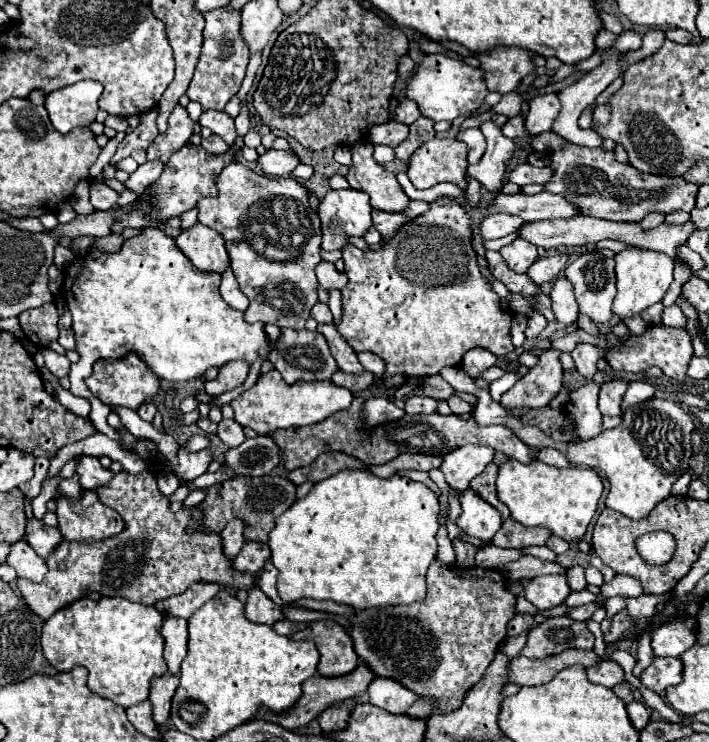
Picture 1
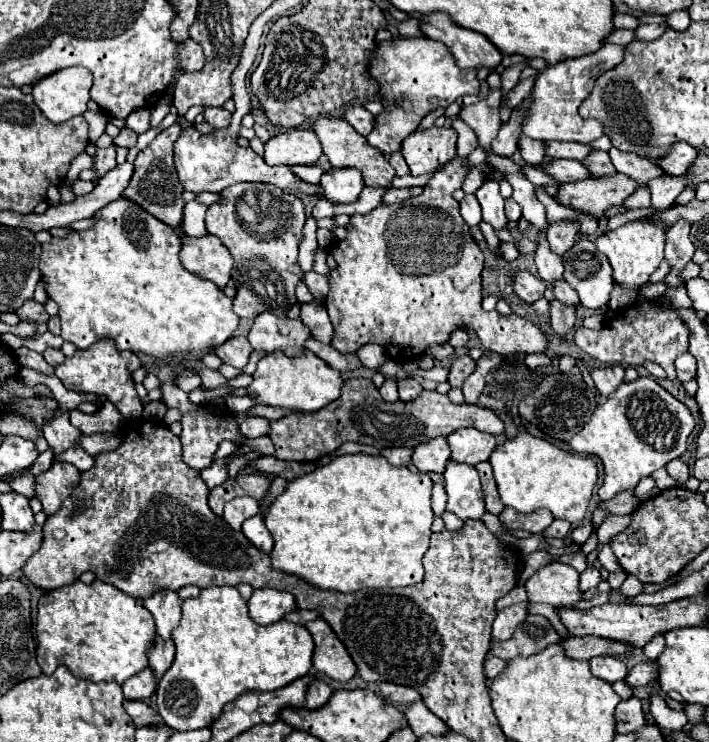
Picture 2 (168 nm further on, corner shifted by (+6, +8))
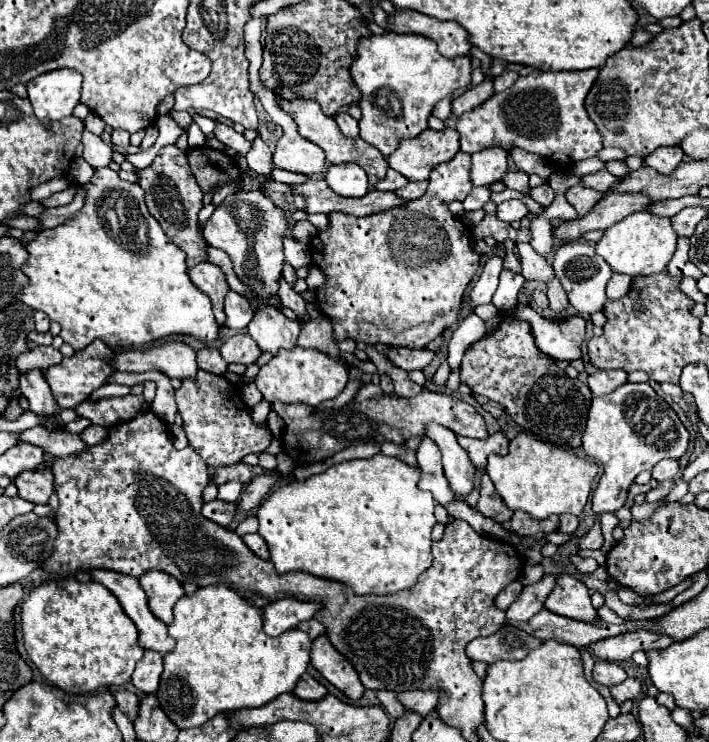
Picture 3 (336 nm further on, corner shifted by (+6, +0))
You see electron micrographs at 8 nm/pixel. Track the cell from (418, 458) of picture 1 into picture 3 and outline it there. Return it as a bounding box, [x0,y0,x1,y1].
[417,438,453,504]

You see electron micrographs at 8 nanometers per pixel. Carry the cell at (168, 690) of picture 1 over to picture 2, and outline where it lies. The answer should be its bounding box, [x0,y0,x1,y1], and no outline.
[147,636,175,676]

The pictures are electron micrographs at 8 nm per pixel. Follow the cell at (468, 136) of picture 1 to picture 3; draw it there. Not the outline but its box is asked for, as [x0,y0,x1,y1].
[457,68,603,168]

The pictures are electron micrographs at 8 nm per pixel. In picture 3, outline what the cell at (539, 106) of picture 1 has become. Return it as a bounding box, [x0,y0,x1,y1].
[471,148,507,186]

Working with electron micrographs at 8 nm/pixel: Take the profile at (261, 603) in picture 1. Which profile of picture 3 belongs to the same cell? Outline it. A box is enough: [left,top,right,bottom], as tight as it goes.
[263,598,319,636]

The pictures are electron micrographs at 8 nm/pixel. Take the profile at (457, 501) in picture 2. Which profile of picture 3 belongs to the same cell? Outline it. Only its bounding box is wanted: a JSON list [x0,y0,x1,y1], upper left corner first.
[425,424,475,502]

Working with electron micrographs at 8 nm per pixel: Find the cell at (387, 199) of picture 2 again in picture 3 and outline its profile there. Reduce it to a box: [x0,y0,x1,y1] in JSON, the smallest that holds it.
[395,182,427,202]

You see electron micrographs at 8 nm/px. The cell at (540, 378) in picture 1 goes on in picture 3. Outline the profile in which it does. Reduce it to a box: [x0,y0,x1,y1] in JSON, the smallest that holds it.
[547,278,569,318]

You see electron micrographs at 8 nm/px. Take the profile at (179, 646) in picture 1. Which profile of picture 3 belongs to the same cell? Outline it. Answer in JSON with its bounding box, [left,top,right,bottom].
[139,572,185,626]

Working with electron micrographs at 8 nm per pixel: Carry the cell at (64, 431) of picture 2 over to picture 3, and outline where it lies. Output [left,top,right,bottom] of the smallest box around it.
[21,370,63,432]

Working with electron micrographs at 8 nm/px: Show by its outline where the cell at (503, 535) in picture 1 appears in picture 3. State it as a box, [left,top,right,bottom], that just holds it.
[509,510,559,536]

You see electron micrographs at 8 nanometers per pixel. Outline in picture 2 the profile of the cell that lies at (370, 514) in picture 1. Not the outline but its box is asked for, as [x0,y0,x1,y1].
[265,456,433,592]

